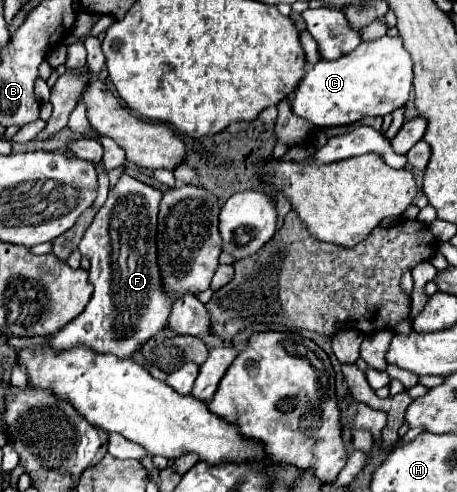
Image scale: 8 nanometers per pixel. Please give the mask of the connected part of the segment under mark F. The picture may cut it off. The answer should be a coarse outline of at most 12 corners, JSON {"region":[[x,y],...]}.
{"region":[[110,189],[78,247],[92,299],[48,339],[132,359],[174,297],[158,267],[160,189]]}

